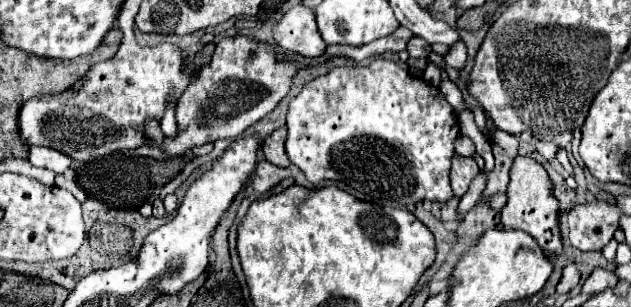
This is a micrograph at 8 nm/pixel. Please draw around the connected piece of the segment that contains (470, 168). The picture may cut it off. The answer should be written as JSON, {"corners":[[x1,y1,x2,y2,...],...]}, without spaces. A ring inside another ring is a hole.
{"corners":[[456,154,452,160,452,172,450,172,450,184,452,184,454,196,464,196,472,178,478,172,480,172,480,168,474,158,464,158,464,156]]}

